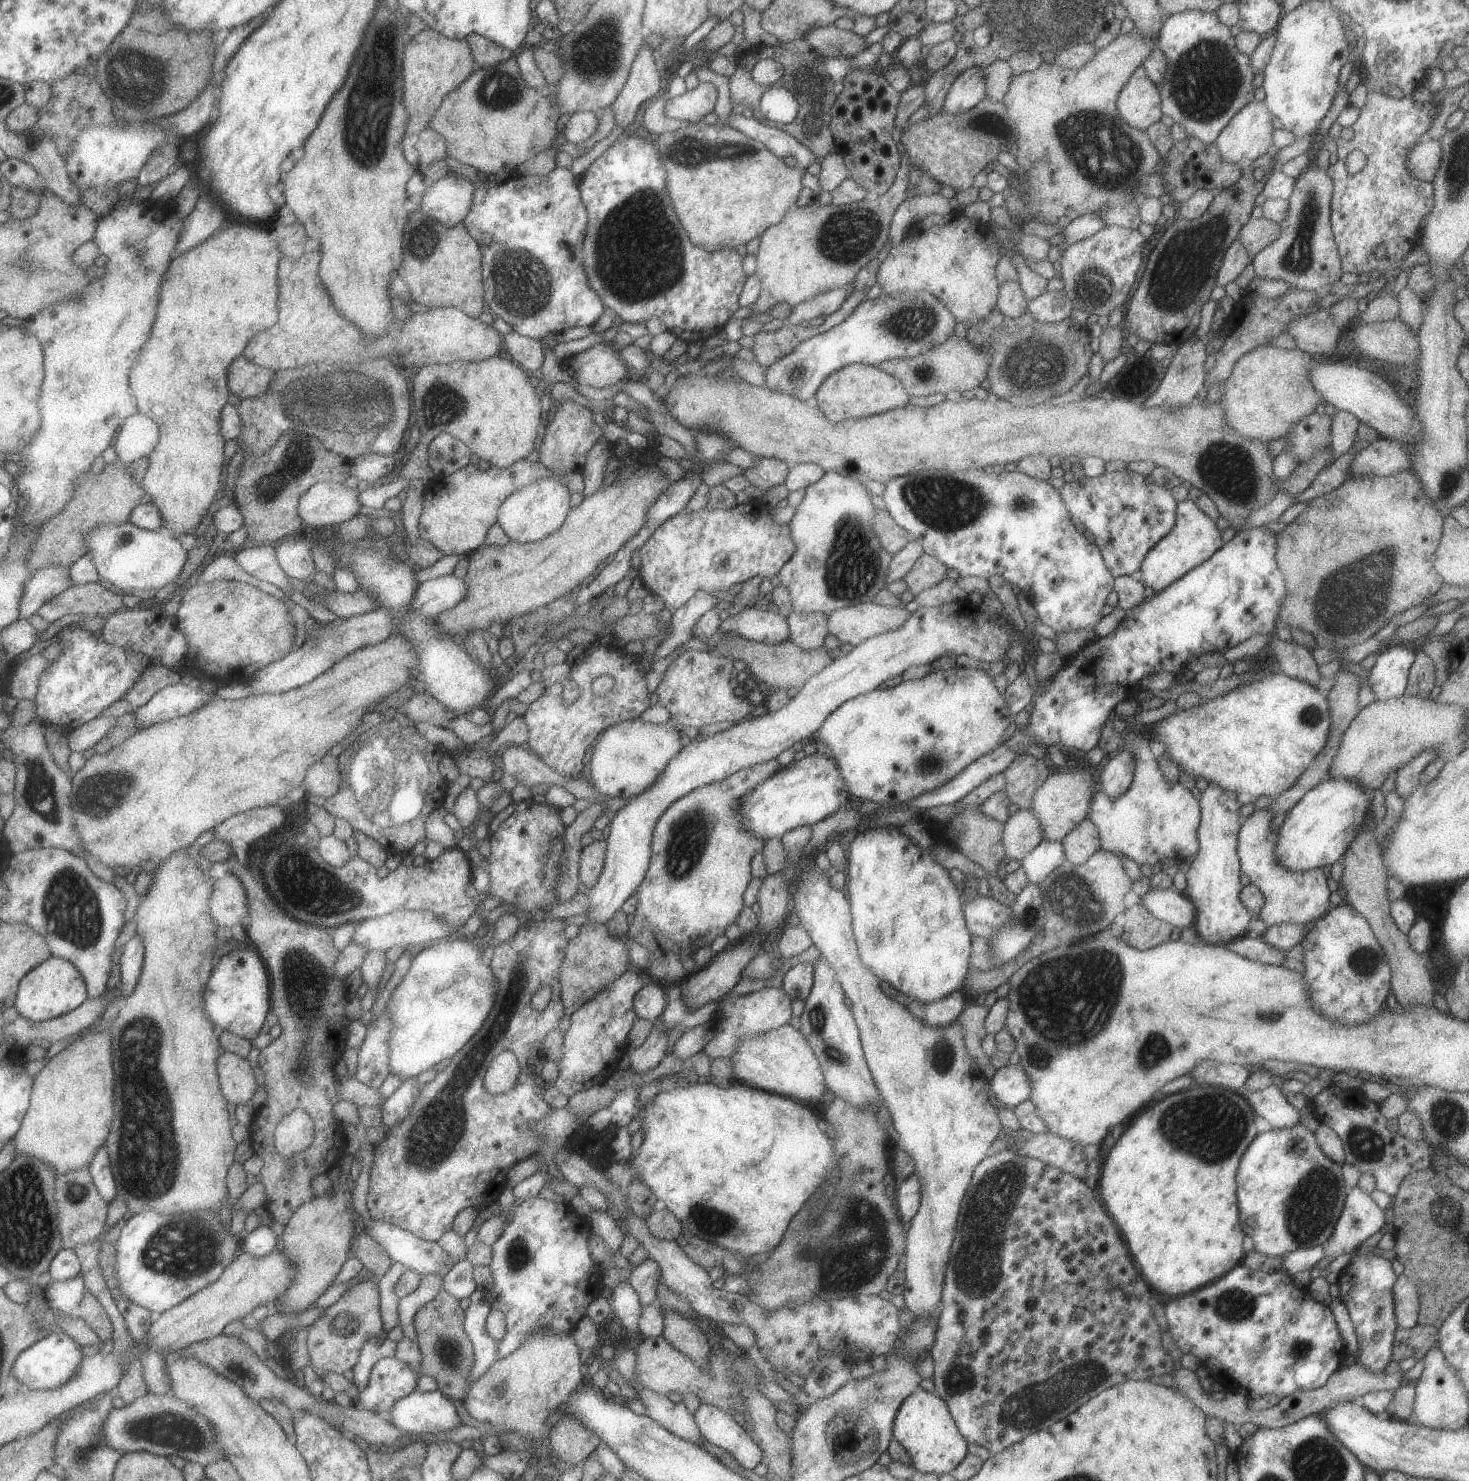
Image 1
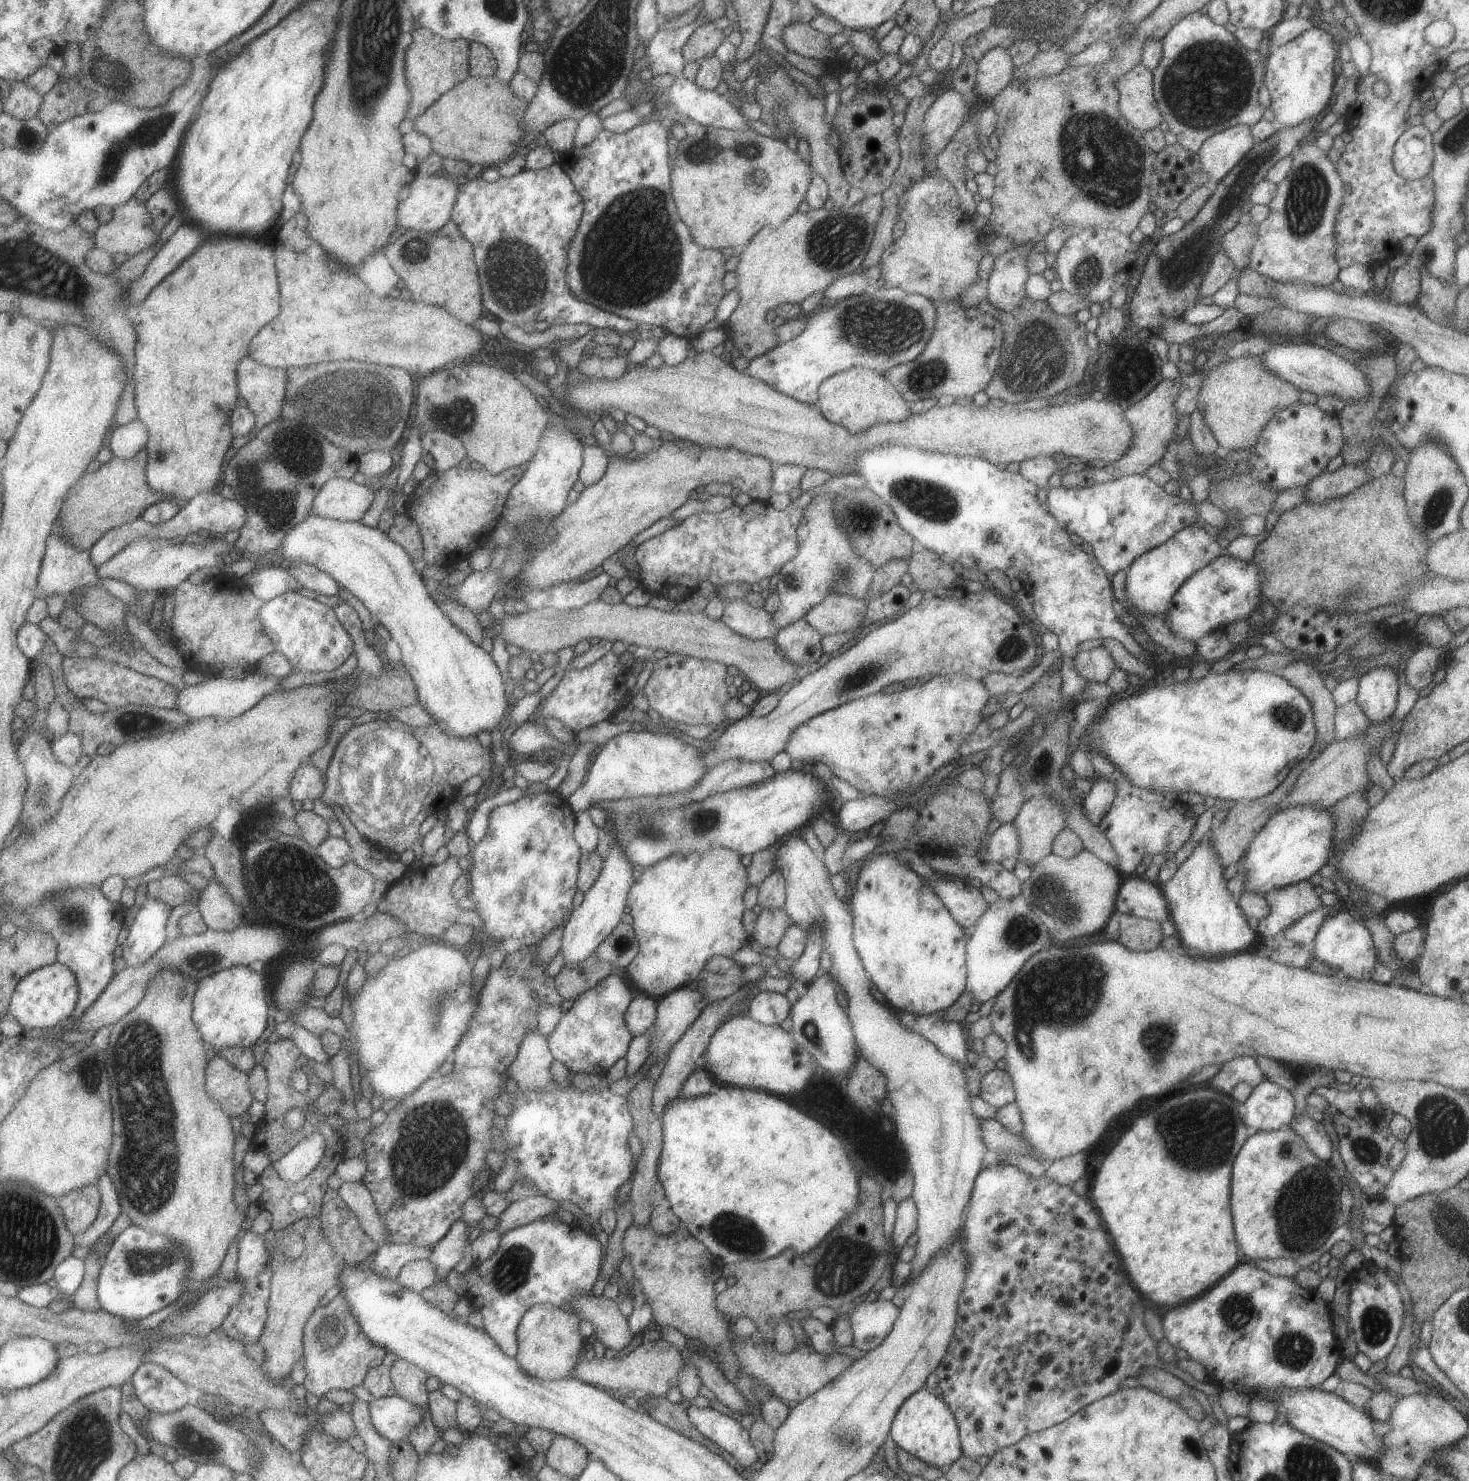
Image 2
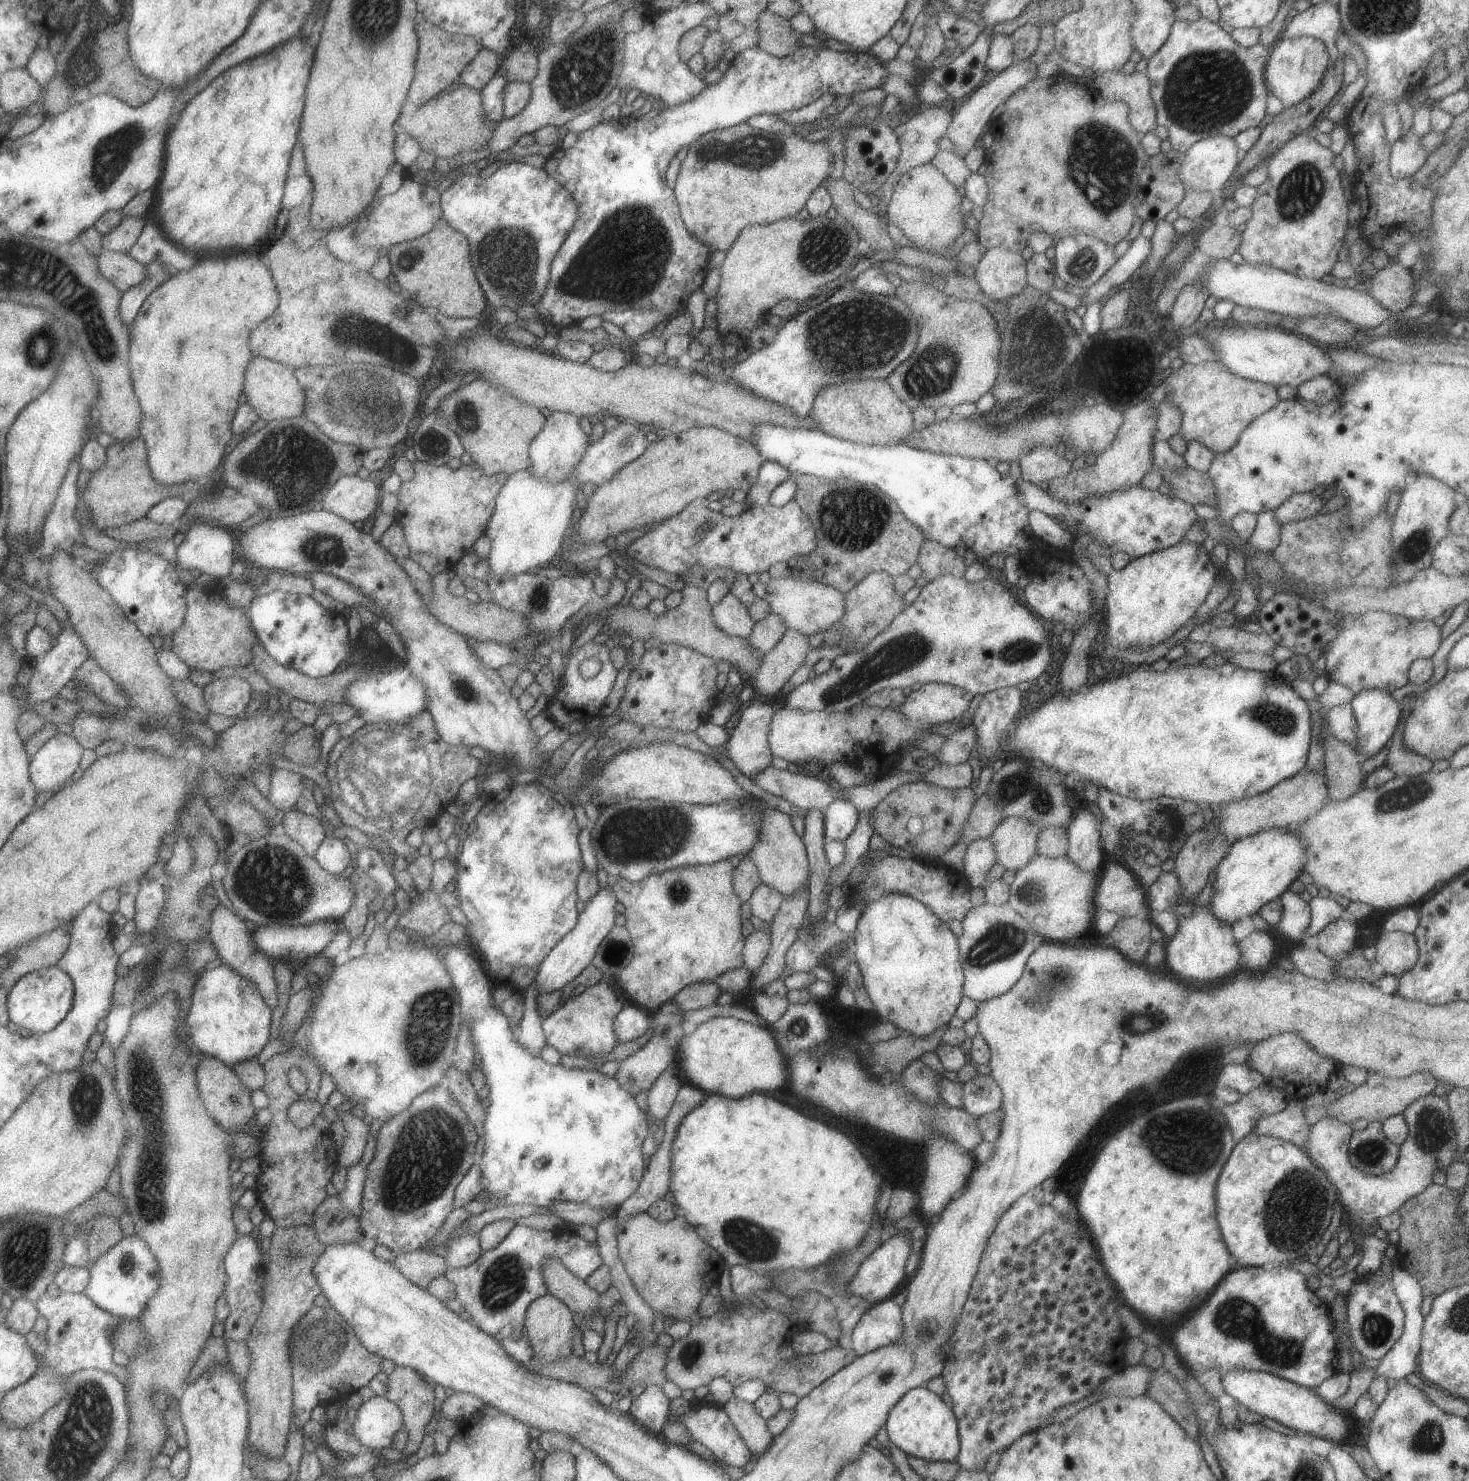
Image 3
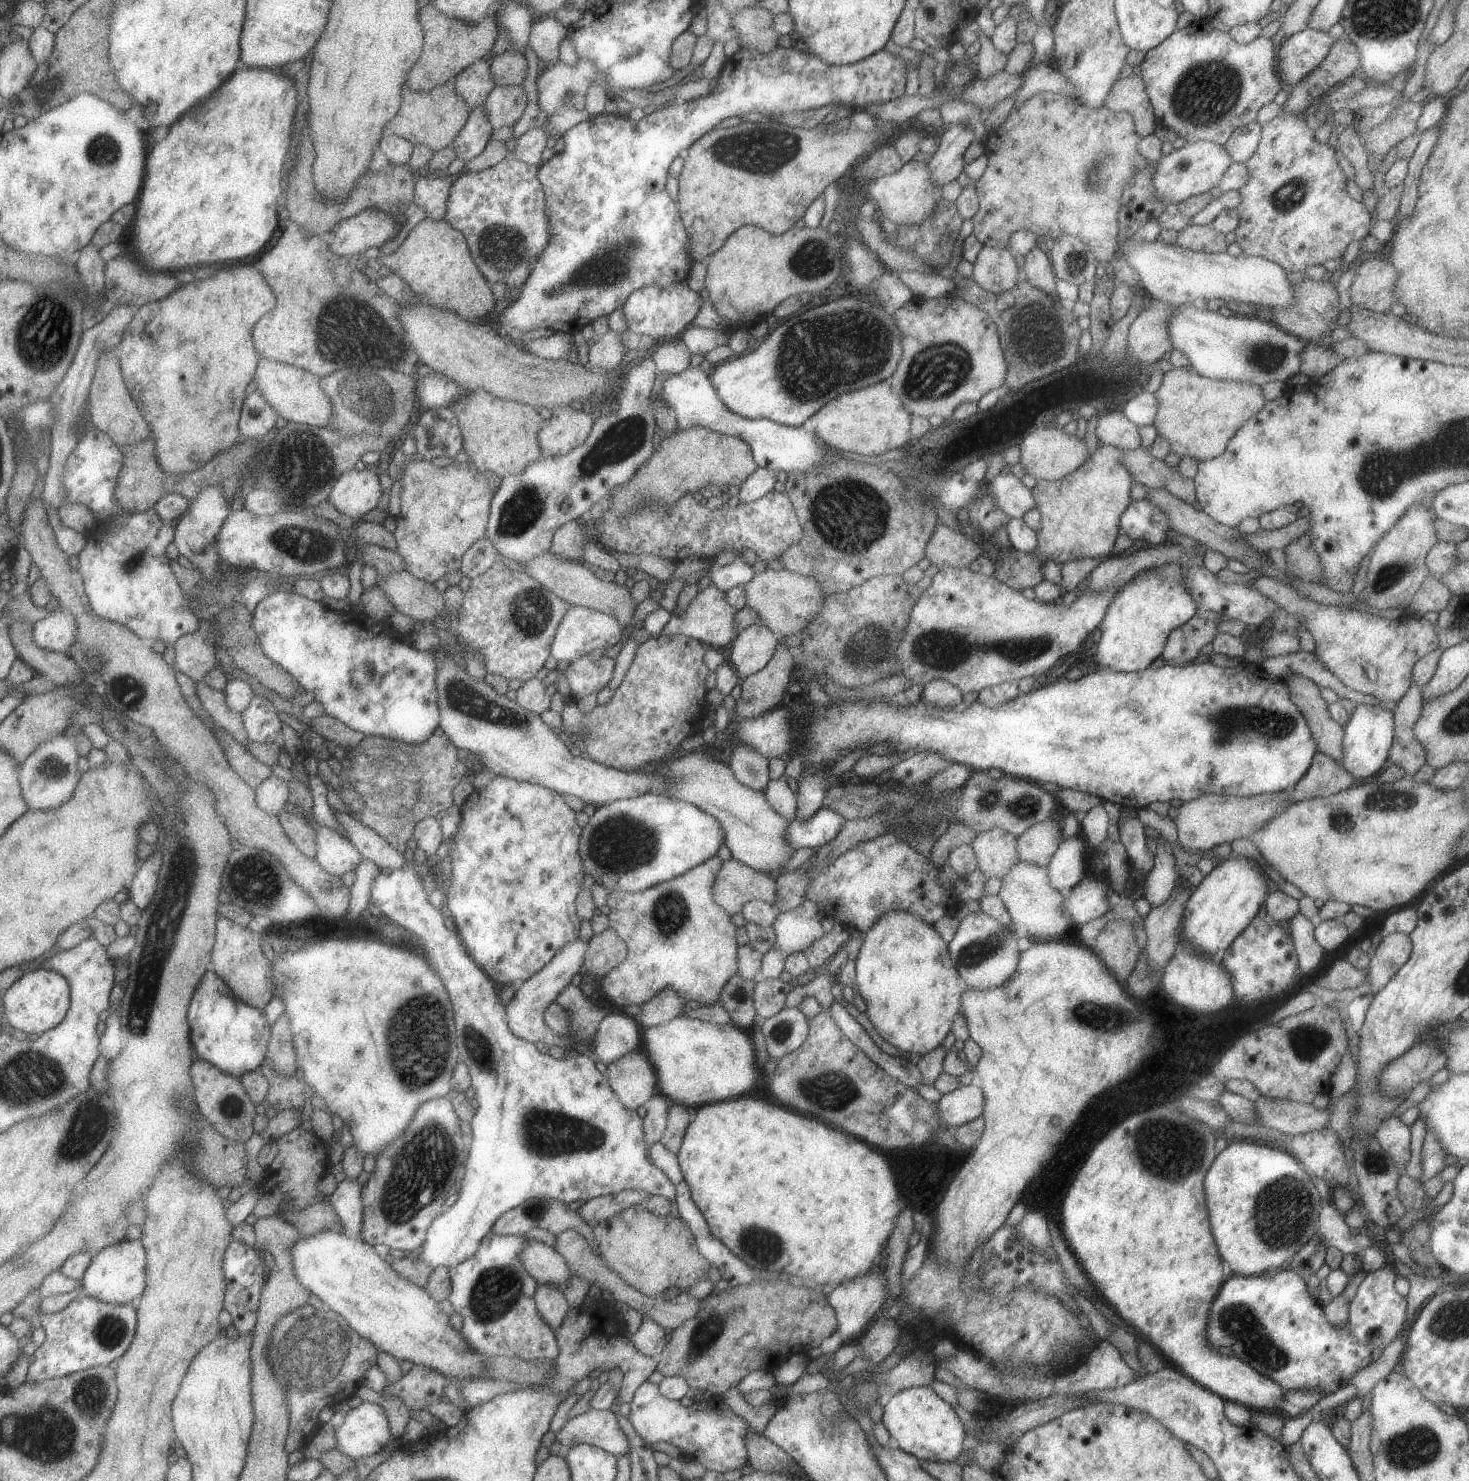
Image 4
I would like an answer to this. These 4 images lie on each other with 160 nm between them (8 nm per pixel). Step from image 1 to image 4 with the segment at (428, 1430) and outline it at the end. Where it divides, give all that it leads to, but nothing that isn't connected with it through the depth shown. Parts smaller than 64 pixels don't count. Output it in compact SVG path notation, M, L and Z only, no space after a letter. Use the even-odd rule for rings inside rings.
M363 1402L343 1416L343 1422L334 1430L335 1450L351 1460L369 1457L380 1452L393 1438L390 1436L383 1408L377 1404Z

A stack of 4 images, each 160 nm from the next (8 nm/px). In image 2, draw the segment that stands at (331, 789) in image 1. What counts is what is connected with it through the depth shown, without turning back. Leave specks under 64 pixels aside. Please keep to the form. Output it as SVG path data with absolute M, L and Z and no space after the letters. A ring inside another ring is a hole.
M309 762L296 768L290 780L290 796L296 806L303 800L319 799L324 792L324 776Z

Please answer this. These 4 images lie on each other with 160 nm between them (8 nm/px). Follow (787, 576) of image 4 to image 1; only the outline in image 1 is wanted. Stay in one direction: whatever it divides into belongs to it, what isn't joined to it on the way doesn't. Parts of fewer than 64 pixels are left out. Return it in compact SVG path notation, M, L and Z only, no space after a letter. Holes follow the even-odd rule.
M868 601L829 612L825 626L840 644L855 647L871 636L899 628L909 614L904 606L883 606Z

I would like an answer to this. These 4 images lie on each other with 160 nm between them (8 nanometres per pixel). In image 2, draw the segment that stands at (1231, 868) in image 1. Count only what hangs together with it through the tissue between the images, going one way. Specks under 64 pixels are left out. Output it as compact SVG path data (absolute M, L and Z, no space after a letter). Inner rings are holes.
M1201 839L1189 856L1167 882L1158 885L1166 900L1170 919L1182 944L1192 955L1214 957L1231 955L1249 948L1255 940L1254 929L1249 928L1245 915L1223 878L1224 866L1209 839Z

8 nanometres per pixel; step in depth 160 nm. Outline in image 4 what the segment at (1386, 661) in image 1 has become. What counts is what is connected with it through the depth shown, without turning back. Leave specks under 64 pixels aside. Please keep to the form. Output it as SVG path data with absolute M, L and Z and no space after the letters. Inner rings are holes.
M1367 704L1354 705L1349 723L1343 728L1341 740L1341 768L1355 778L1355 782L1364 782L1376 778L1388 764L1388 752L1393 741L1393 714L1383 710L1383 706Z

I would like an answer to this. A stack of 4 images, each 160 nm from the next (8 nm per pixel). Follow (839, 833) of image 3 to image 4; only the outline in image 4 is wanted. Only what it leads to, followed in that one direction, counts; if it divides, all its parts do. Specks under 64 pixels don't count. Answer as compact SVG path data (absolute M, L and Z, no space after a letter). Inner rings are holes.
M822 807L811 818L794 818L783 830L783 838L791 850L821 847L837 836L839 828L846 822L839 814Z

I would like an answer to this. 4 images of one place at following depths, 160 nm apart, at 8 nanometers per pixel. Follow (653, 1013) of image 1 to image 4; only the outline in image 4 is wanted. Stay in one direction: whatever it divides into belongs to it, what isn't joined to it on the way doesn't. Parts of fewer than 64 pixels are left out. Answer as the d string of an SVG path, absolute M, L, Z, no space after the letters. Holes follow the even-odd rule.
M611 1012L602 1017L590 1043L593 1059L607 1064L638 1050L641 1045L640 1030L636 1020L624 1012Z

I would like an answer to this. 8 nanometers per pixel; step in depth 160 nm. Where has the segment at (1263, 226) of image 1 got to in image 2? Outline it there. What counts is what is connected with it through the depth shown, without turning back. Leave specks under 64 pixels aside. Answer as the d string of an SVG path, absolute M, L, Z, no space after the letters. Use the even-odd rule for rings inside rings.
M1237 223L1221 237L1221 250L1225 251L1239 272L1248 266L1251 248L1256 241L1256 228L1255 223Z

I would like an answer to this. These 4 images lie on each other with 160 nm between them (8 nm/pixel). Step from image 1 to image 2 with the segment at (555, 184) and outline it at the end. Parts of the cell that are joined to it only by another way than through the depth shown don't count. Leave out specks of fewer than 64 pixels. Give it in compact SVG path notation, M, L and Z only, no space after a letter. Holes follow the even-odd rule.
M559 163L551 166L529 170L523 168L510 177L499 177L495 182L474 179L472 176L462 179L458 184L456 203L453 205L450 220L453 221L467 242L473 246L473 258L477 264L482 305L495 318L507 321L514 326L530 324L531 329L536 320L543 320L547 326L561 324L589 324L595 329L616 330L618 334L634 335L640 328L632 320L618 317L613 313L598 309L588 302L576 299L568 289L566 281L566 254L571 239L578 229L584 211L584 204L573 183Z

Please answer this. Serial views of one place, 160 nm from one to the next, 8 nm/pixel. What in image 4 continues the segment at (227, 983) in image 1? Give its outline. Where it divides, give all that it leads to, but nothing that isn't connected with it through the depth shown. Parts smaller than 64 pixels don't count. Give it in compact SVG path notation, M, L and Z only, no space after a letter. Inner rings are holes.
M215 971L207 972L194 995L188 1013L196 1057L221 1068L229 1076L240 1078L260 1068L265 1060L269 1026L261 1010L251 1008L234 997L230 986Z

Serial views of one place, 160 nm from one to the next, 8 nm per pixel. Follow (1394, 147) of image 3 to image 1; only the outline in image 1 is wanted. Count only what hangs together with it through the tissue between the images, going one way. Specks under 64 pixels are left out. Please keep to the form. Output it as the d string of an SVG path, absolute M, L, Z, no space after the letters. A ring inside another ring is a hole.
M1421 138L1407 152L1407 170L1419 181L1431 182L1441 161L1439 141Z

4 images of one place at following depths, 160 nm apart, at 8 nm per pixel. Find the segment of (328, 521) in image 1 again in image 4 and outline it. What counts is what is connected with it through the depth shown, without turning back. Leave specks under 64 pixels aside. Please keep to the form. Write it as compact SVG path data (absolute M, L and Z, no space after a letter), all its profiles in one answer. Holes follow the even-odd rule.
M369 467L362 471L354 468L339 475L328 494L328 502L337 512L353 519L362 519L376 507L382 494L377 474Z

